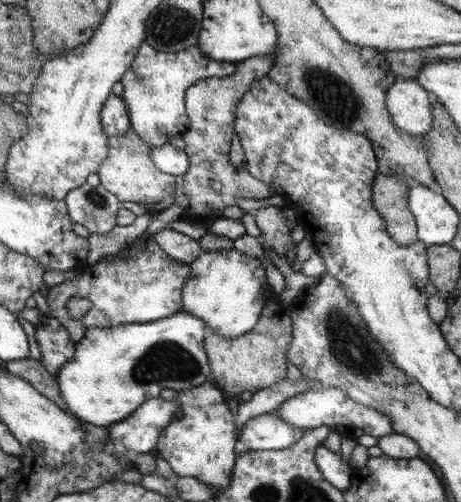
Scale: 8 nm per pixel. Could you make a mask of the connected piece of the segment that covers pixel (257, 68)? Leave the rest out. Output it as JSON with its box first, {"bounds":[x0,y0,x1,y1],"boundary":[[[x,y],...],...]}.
{"bounds":[175,55,276,233],"boundary":[[[271,55],[252,56],[235,63],[236,69],[231,76],[203,79],[186,90],[184,103],[190,129],[182,137],[190,165],[185,175],[175,176],[175,203],[183,210],[181,221],[193,223],[209,233],[209,222],[223,218],[221,210],[238,206],[239,197],[261,200],[276,195],[270,184],[247,174],[245,166],[235,168],[230,160],[237,103],[254,80],[271,70],[273,63]]]}

